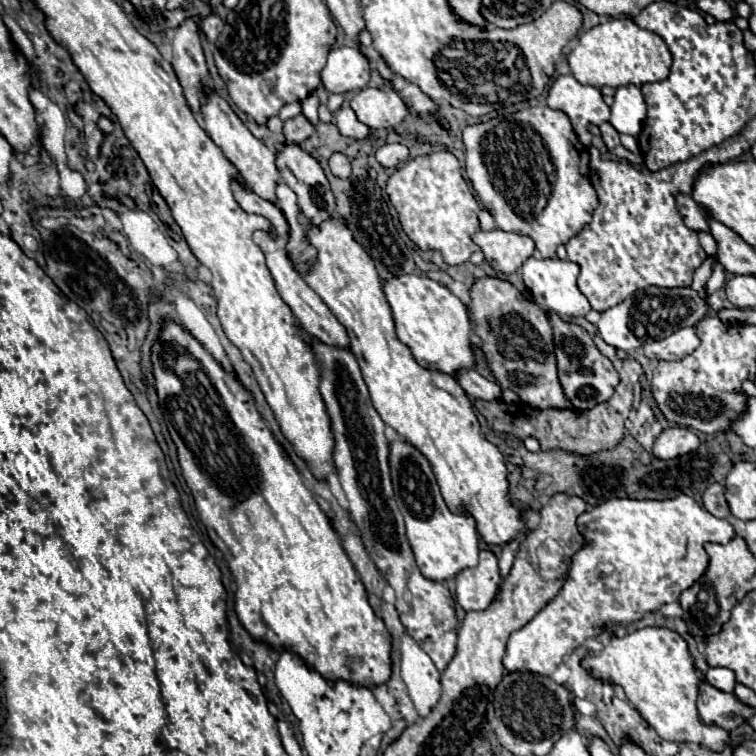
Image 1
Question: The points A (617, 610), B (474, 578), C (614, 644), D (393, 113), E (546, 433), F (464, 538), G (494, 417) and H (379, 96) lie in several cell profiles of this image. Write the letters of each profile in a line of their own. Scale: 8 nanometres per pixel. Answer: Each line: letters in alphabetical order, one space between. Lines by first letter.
A
B
C
D H
E G
F

